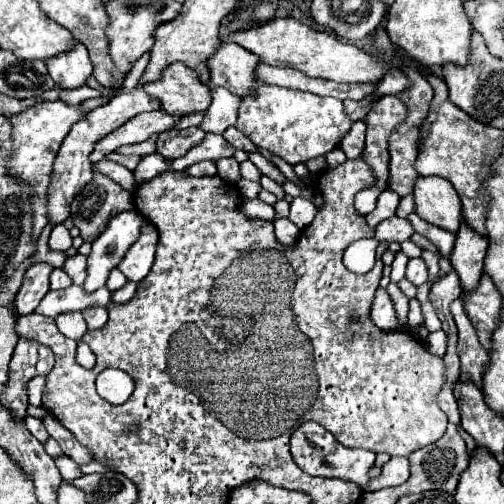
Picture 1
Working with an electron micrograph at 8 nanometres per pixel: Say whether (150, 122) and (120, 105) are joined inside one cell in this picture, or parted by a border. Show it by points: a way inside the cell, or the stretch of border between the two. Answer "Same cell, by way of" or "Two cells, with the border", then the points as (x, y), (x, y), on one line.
Two cells, with the border (93, 164), (89, 156), (100, 139), (110, 135), (112, 131), (127, 123), (132, 117), (161, 108)

